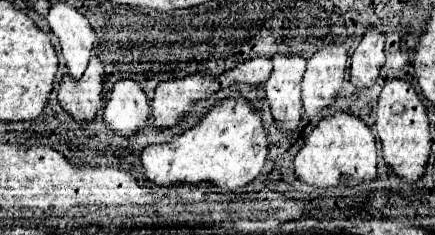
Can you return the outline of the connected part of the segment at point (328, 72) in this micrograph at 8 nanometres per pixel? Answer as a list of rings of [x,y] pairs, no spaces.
[[[328,42],[320,52],[308,58],[308,68],[302,78],[302,104],[306,116],[334,102],[342,88],[348,68],[348,54],[344,42]]]

